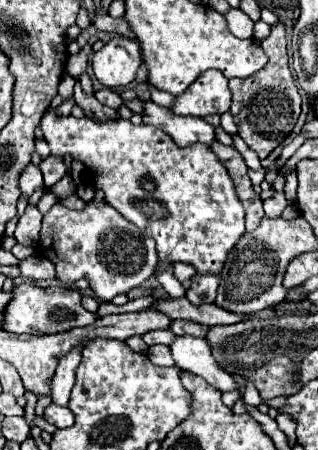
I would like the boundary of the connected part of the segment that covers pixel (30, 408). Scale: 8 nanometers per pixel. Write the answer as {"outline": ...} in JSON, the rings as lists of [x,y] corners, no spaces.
{"outline":[[[25,391],[25,397],[27,399],[27,403],[25,406],[25,421],[27,422],[27,424],[31,425],[35,425],[34,423],[34,409],[37,403],[37,397],[33,394],[31,394],[31,392],[27,392]]]}

